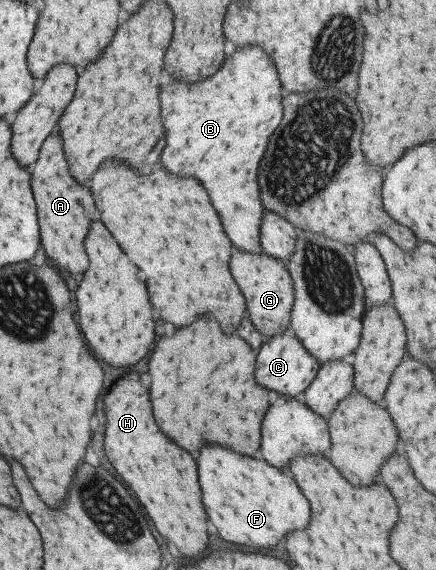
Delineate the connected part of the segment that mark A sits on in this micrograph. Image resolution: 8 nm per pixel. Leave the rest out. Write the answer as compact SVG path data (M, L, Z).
M49 135L39 149L39 159L33 165L31 173L31 191L37 205L37 221L39 223L40 243L47 257L69 275L81 275L77 271L87 269L87 255L83 253L83 237L87 235L87 227L93 219L93 201L89 191L83 185L77 185L67 171L67 163L61 153L61 139L57 135Z

